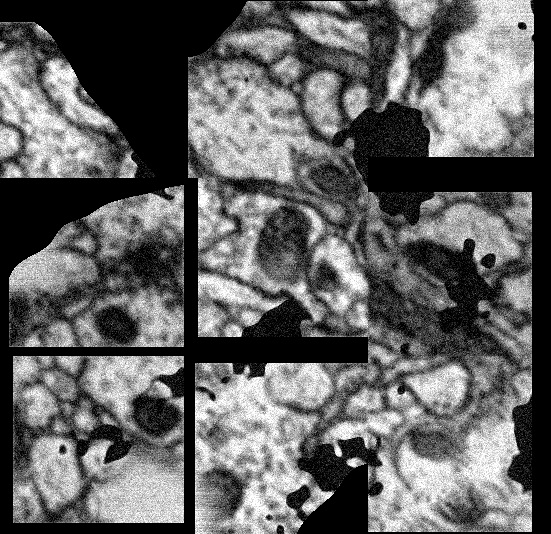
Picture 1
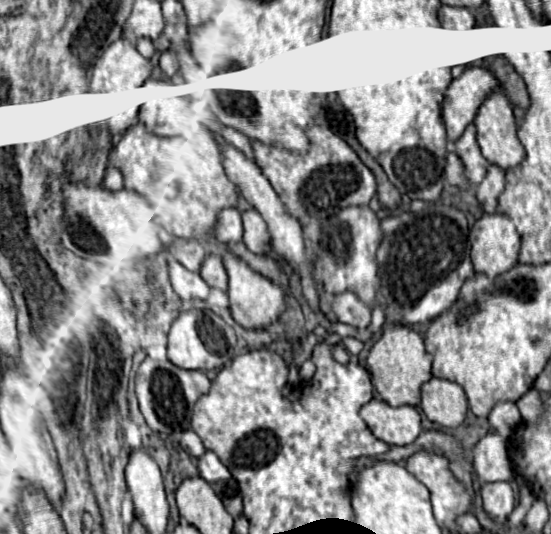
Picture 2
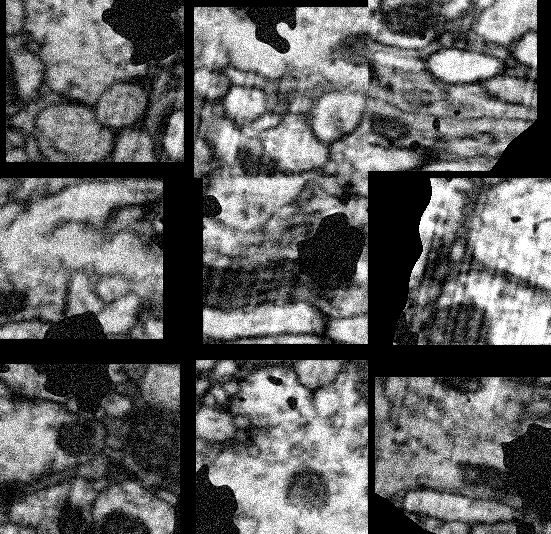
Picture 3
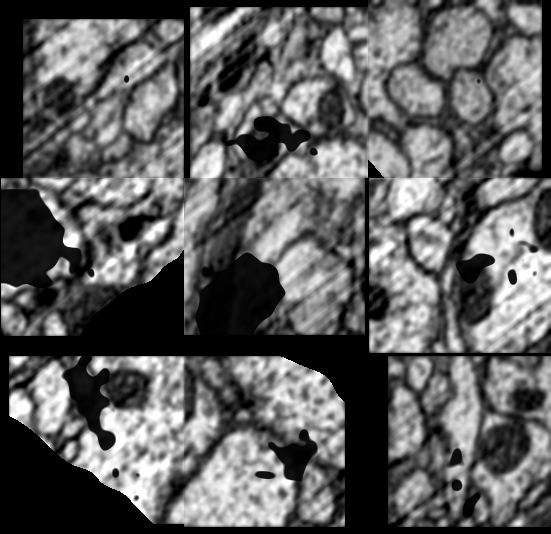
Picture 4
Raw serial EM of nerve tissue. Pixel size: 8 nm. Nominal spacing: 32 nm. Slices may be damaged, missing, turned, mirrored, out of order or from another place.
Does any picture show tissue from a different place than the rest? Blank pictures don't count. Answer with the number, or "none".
none

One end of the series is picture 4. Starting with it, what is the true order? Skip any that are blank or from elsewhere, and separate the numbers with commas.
4, 3, 2, 1

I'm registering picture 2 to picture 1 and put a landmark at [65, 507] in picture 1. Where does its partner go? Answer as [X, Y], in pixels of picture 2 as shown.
[103, 136]

